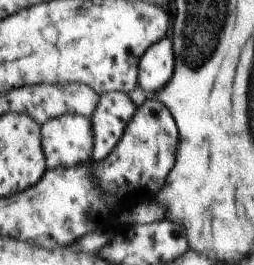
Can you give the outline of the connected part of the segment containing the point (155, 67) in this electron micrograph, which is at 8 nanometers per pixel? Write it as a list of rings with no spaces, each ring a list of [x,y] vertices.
[[[169,35],[147,48],[139,62],[138,85],[152,97],[161,91],[173,75],[175,69],[173,43]]]

